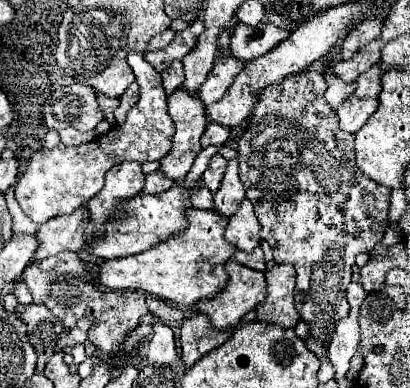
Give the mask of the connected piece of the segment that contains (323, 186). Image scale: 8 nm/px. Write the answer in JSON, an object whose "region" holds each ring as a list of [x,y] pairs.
{"region":[[[301,71],[297,75],[289,75],[283,81],[271,85],[269,89],[265,87],[263,93],[259,95],[259,101],[251,113],[249,125],[245,129],[245,133],[239,139],[239,171],[241,171],[241,183],[245,187],[245,197],[253,201],[255,205],[255,215],[259,219],[259,223],[263,225],[261,229],[261,239],[265,239],[271,247],[273,247],[273,255],[277,263],[291,263],[297,271],[297,285],[295,285],[295,305],[301,311],[301,319],[307,321],[311,325],[311,335],[317,337],[321,343],[329,343],[333,329],[337,325],[337,321],[341,321],[347,313],[349,313],[349,303],[345,299],[345,291],[347,285],[351,283],[351,267],[355,263],[355,257],[359,253],[369,253],[383,237],[389,221],[387,221],[387,211],[389,211],[389,193],[391,189],[377,185],[375,181],[367,179],[359,167],[355,165],[355,153],[353,153],[353,135],[347,131],[339,129],[339,121],[337,121],[337,113],[329,107],[329,103],[325,101],[325,93],[327,91],[327,83],[323,79],[323,73],[319,71]]]}

